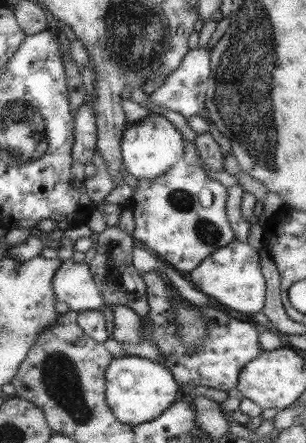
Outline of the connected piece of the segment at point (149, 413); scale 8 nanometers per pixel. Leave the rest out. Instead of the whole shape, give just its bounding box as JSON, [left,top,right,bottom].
[105,355,178,427]

